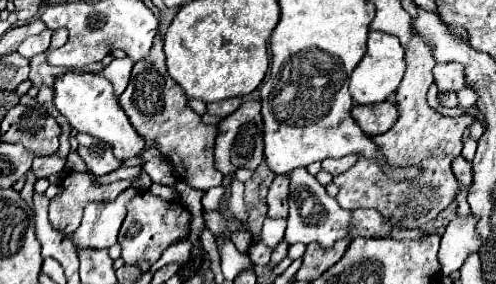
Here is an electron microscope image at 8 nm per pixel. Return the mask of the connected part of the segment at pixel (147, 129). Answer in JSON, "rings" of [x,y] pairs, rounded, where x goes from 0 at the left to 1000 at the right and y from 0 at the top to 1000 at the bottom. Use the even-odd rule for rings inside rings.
{"rings":[[[310,151],[302,201],[294,215],[270,222],[262,292],[238,349],[254,405],[262,405],[262,433],[290,482],[294,518],[315,504],[323,532],[347,567],[351,609],[363,637],[371,637],[375,651],[391,665],[415,673],[423,658],[444,651],[452,630],[452,616],[440,609],[431,588],[431,489],[440,461],[431,440],[411,440],[403,426],[403,405],[375,377],[375,356],[379,356],[375,327],[339,264],[335,222],[331,222],[331,180],[323,173],[327,158]],[[415,489],[419,489],[419,518],[415,518]]]}

